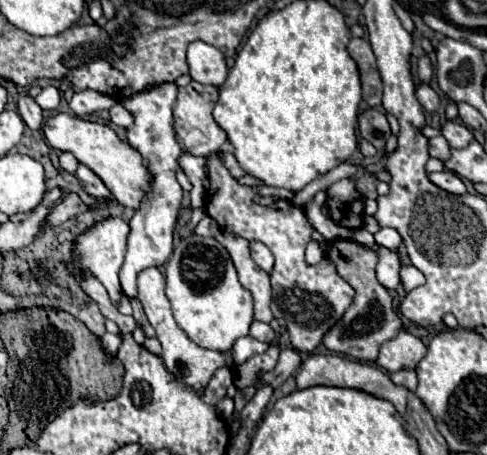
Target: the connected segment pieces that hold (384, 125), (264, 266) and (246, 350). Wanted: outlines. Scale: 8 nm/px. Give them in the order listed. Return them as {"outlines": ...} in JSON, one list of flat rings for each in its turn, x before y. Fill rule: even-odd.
{"outlines":[[[367,108,359,114,359,134,369,140,377,150,385,148,385,142,391,136,391,126,387,116,375,108]],[[251,242,251,254,253,254,253,260,257,262,257,266,265,272,271,272,273,270,273,264,275,264,275,258,271,254,271,250,267,246,263,246,261,242]],[[243,336,239,338,233,348,231,348,231,356,233,356,233,364,235,366,241,366,243,362,247,362,249,358,257,356,257,354,263,354,265,350,269,348,267,342,261,342,261,340,255,340,251,336]]]}

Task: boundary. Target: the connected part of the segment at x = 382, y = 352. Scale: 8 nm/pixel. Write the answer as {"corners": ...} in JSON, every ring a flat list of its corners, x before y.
{"corners":[[401,330,395,338,387,340,379,348,377,364,389,372,397,372,401,368,415,368,417,362,425,356,427,346,407,330]]}

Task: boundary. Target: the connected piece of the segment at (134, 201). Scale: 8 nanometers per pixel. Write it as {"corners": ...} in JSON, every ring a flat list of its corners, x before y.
{"corners":[[59,112,49,120,45,120,43,134,53,148,61,152,73,152,81,164,89,166,105,182,105,186,111,190,111,194,119,204,137,208,141,196,149,186,149,172,145,170,139,152,135,152,129,144,121,142,109,126,81,120,79,116,73,116,69,112]]}

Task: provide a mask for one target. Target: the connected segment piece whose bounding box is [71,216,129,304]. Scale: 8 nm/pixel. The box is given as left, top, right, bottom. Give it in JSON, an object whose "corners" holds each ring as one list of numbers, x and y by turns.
{"corners":[[107,216,99,222,95,222,93,226,89,226,85,232,81,232,71,248,73,258,85,266,89,272,93,272,93,276,107,288,109,298,113,300,113,304,119,302,119,298,123,296,121,284,119,284,119,270,123,264,123,256,125,256,125,236,129,234,129,224,123,222,121,218,115,216]]}

